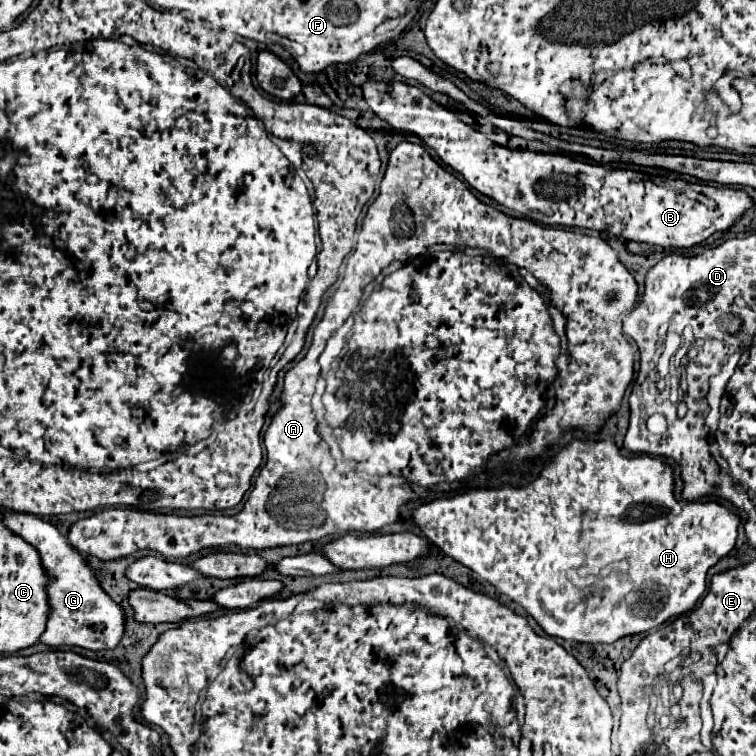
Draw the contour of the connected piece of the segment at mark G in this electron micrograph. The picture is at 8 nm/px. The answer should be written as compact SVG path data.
M9 511L5 513L5 525L9 525L9 529L13 529L13 533L23 537L25 541L33 543L33 547L37 547L41 553L45 569L49 567L53 577L57 577L57 581L49 585L49 601L53 601L53 617L49 617L49 625L41 635L41 643L49 647L71 645L91 651L117 647L125 633L127 615L125 609L103 591L87 557L83 557L77 549L73 549L71 541L65 535L61 535L55 525L35 515Z

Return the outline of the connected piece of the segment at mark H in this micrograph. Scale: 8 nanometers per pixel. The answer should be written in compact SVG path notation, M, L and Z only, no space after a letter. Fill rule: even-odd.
M611 439L599 441L599 443L581 443L581 441L571 441L563 451L571 451L567 455L561 455L557 459L547 461L543 467L541 475L531 481L529 485L521 489L513 487L499 487L499 489L477 489L469 491L465 495L455 495L449 499L437 499L427 505L421 505L419 509L413 511L415 523L421 527L425 537L443 549L449 557L455 561L463 563L477 575L481 575L485 581L495 585L501 593L509 595L513 601L523 605L527 613L545 629L547 635L551 637L561 637L561 639L571 639L571 641L581 641L581 643L613 643L625 635L633 633L647 633L661 623L665 623L671 617L679 617L687 611L691 611L699 597L707 589L707 571L713 567L721 557L725 557L737 539L737 527L739 527L739 517L725 509L719 503L679 503L673 497L673 471L671 467L663 465L661 459L649 457L649 455L637 455L637 457L625 457L621 451L615 447ZM569 571L577 571L577 579L569 577Z

